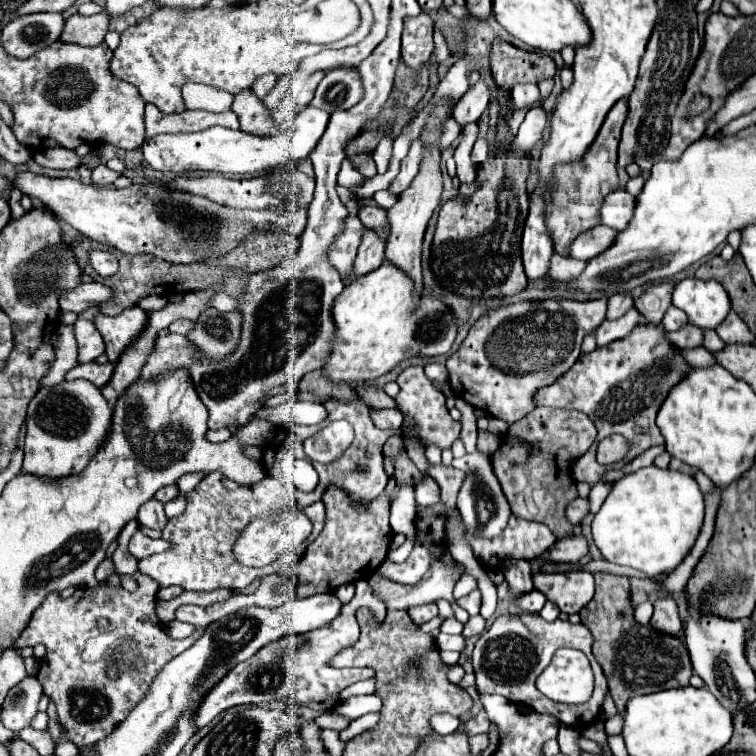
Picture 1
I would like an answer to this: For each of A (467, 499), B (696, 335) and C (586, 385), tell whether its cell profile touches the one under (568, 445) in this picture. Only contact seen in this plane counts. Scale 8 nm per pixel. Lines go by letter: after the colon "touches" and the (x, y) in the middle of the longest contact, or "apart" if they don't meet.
A: touches (500, 484)
B: apart
C: touches (577, 411)

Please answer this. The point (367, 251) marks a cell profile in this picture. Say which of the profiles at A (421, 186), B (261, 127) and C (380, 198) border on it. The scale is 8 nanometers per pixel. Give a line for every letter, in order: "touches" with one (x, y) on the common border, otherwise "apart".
A: touches (384, 249)
B: apart
C: apart

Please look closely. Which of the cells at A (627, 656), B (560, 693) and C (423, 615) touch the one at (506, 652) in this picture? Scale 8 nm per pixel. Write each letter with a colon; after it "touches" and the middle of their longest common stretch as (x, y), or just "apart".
A: touches (594, 655)
B: touches (548, 664)
C: apart

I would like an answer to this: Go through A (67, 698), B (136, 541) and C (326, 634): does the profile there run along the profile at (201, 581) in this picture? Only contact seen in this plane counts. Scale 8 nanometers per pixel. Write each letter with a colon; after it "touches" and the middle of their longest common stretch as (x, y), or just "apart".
A: touches (149, 577)
B: touches (161, 552)
C: apart

